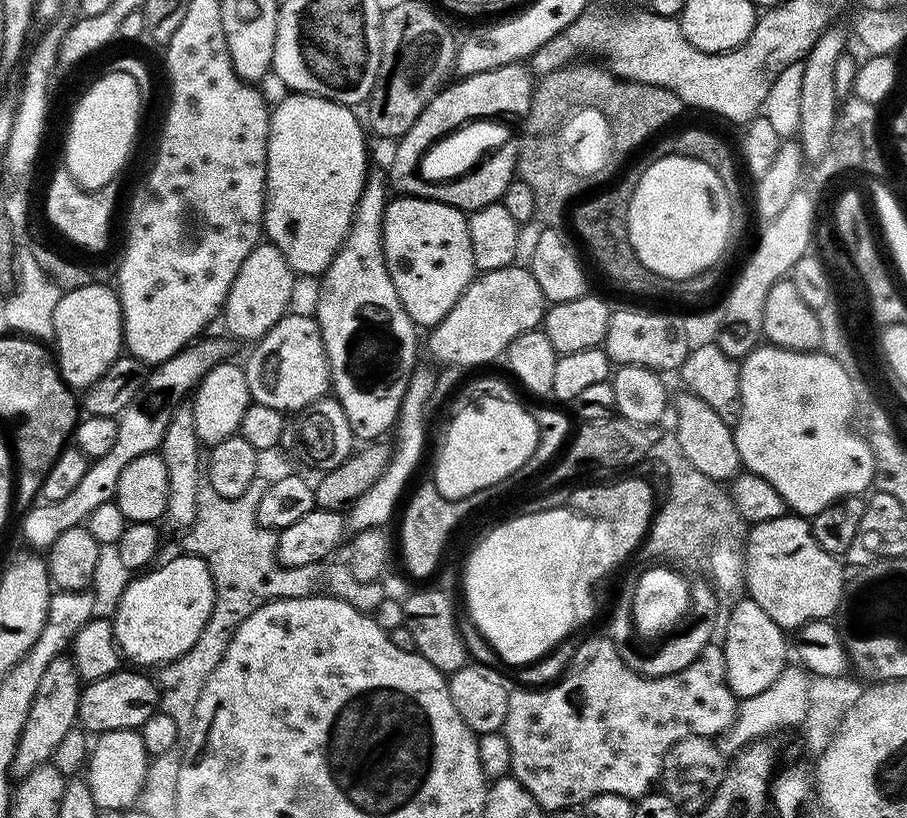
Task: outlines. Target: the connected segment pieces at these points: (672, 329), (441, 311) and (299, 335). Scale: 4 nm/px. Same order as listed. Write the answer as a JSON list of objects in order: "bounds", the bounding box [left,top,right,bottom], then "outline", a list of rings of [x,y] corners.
[{"bounds":[602,308,684,374],"outline":[[[616,308],[610,318],[608,333],[602,345],[613,365],[646,366],[661,374],[675,373],[684,365],[684,336],[676,328],[676,320],[668,320],[668,310],[647,312],[644,308]]]},{"bounds":[384,195,477,326],"outline":[[[397,195],[389,199],[385,206],[384,218],[384,254],[390,278],[393,279],[398,298],[406,314],[417,326],[434,326],[458,302],[460,295],[468,289],[477,271],[476,263],[470,250],[470,230],[468,216],[459,208],[443,204],[437,200],[423,200],[421,196]]]},{"bounds":[242,314,332,414],"outline":[[[285,314],[272,329],[255,341],[248,361],[242,367],[253,401],[285,414],[299,413],[310,402],[329,395],[332,383],[323,336],[311,315]]]}]

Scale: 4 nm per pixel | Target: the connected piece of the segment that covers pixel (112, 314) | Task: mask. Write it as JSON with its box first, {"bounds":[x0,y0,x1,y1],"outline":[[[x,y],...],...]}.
{"bounds":[50,282,124,390],"outline":[[[93,282],[78,290],[64,292],[53,303],[50,313],[52,332],[56,335],[54,359],[60,377],[73,390],[92,387],[106,370],[122,355],[124,348],[124,312],[120,309],[120,297],[104,284]]]}

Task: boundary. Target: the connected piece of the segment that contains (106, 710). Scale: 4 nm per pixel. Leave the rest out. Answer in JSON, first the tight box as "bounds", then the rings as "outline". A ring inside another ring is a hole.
{"bounds":[78,670,162,733],"outline":[[[121,670],[83,685],[78,720],[89,733],[113,732],[123,728],[139,730],[146,722],[146,718],[150,718],[158,711],[162,692],[157,681],[153,677],[151,680],[150,677],[143,676],[140,673],[143,671],[132,671],[136,672]]]}

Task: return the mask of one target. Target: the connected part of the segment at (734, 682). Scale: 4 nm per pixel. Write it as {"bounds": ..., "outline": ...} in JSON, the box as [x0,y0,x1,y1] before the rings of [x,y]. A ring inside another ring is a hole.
{"bounds":[722,598,790,698],"outline":[[[743,598],[727,613],[728,629],[724,632],[722,655],[728,685],[738,698],[756,695],[766,690],[778,678],[786,665],[790,644],[784,641],[785,629],[772,621],[770,614],[762,610],[750,598]]]}

